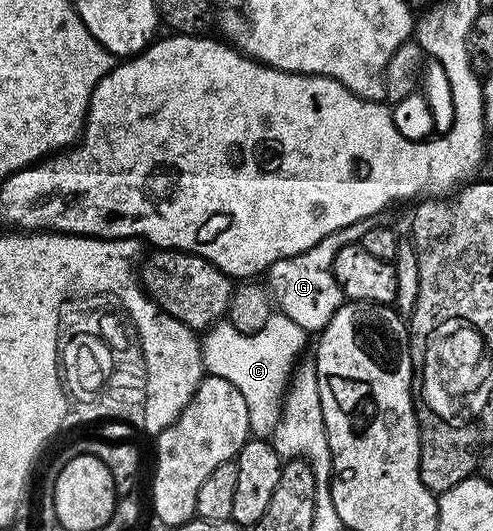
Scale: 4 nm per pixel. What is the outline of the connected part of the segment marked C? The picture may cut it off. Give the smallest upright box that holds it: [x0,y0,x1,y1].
[201,313,309,433]

